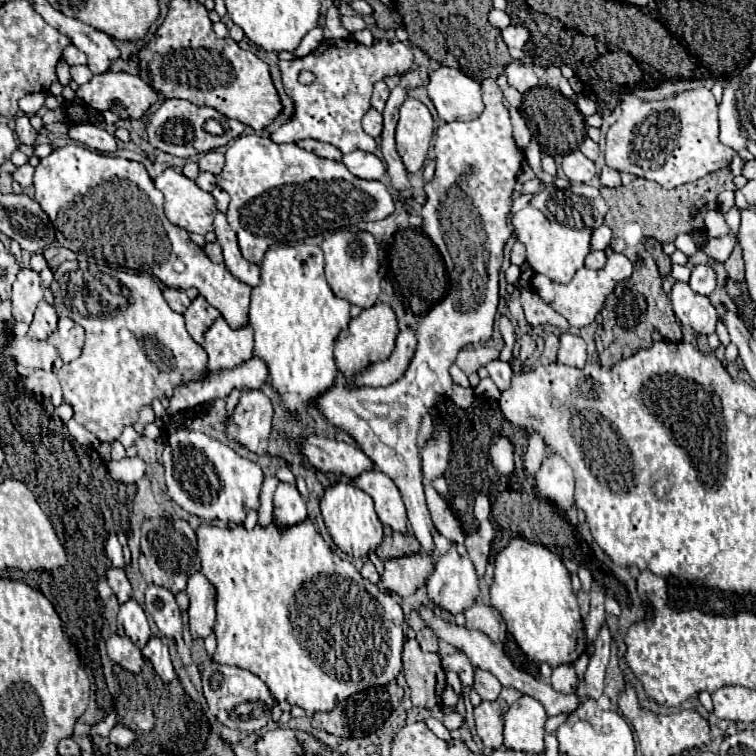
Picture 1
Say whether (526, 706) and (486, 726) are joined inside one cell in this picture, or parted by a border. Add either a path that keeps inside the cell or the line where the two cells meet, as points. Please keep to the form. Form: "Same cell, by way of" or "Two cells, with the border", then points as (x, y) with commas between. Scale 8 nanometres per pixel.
Two cells, with the border (504, 744), (504, 715), (524, 695)

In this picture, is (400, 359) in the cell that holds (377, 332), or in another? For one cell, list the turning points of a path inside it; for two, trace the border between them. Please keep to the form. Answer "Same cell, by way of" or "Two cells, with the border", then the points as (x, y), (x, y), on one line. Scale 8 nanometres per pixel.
Two cells, with the border (353, 382), (359, 374), (368, 370), (369, 366), (385, 361), (391, 356), (400, 331)

